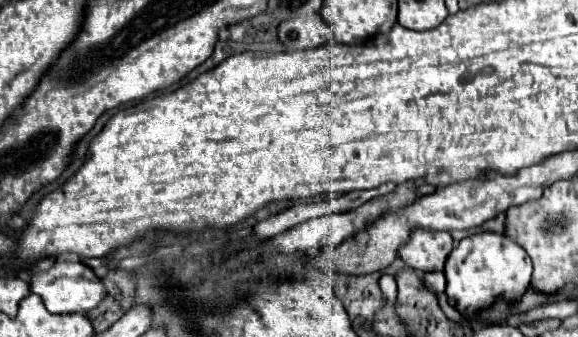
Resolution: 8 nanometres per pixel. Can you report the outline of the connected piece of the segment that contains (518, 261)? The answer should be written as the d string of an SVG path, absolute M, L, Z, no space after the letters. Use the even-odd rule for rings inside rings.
M473 234L463 238L445 262L447 302L461 314L479 314L479 310L487 310L487 306L491 306L491 302L499 302L499 298L507 298L507 302L511 298L519 298L531 282L531 270L531 260L525 250L505 234Z

